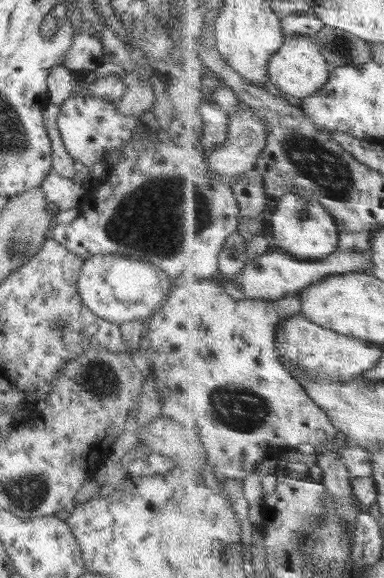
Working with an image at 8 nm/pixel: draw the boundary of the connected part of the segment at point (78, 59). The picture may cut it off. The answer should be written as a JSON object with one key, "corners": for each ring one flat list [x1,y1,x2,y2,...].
{"corners":[[84,30,74,35,74,43,67,51,63,64,79,76,85,75,100,67,103,55,102,42]]}

